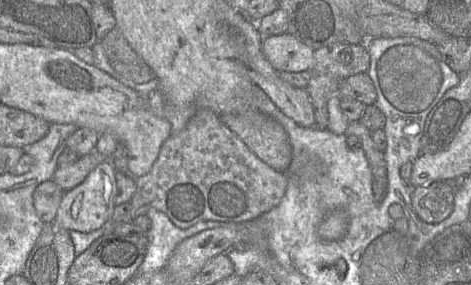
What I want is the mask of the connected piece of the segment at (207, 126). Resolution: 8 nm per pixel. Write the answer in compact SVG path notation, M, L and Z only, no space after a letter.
M202 108L185 127L171 134L163 143L158 158L148 173L136 179L136 190L130 201L131 219L147 214L150 208L165 213L179 228L186 229L200 221L246 222L278 206L284 197L289 178L258 158L213 110Z

